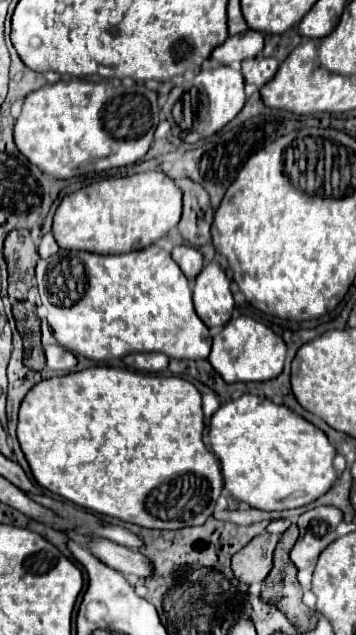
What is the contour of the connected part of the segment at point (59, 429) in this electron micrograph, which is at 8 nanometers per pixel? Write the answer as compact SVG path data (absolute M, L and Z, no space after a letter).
M91 367L91 369L39 381L25 395L19 407L19 423L17 423L17 439L21 443L25 459L29 461L31 473L41 487L93 513L117 517L121 521L149 527L149 529L183 529L191 525L203 525L205 519L213 513L215 501L223 489L223 477L221 477L221 467L217 457L203 445L201 437L203 437L201 393L195 389L195 385L179 377L149 377L149 375L133 373L127 369L113 369L113 367Z

